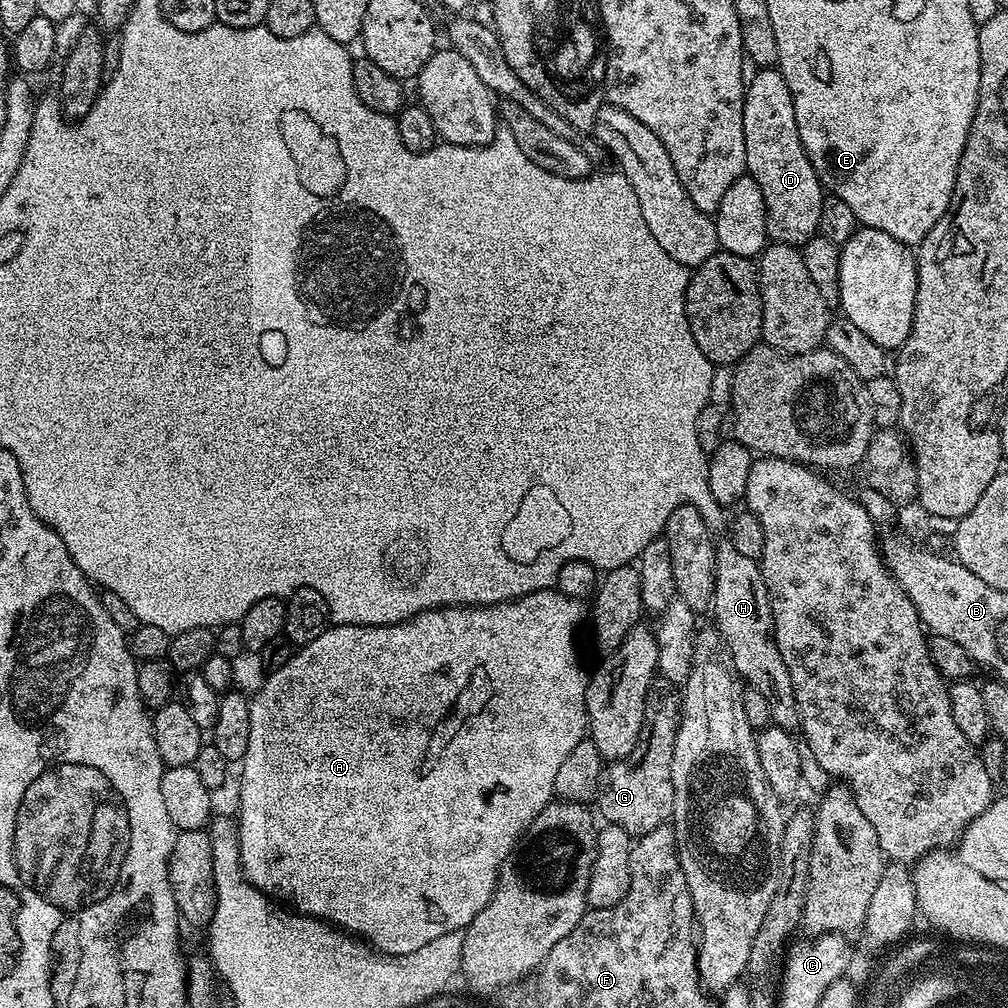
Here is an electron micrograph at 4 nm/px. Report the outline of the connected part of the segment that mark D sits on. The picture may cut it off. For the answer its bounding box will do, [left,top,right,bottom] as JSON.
[742,67,826,246]

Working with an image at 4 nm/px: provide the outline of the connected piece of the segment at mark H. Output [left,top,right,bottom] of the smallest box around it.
[711,538,799,729]

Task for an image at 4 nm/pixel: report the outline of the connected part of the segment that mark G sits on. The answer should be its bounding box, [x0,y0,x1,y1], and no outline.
[595,682,681,838]

